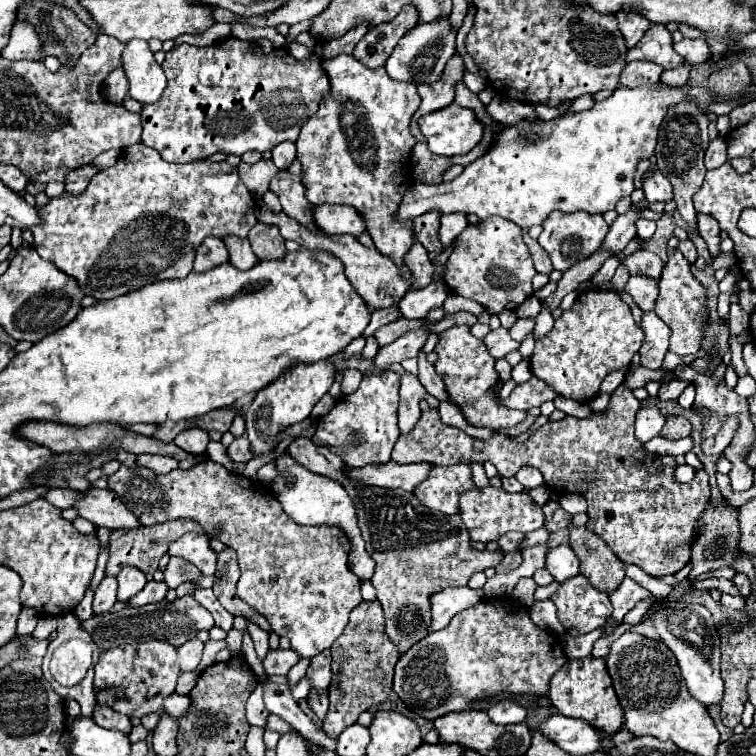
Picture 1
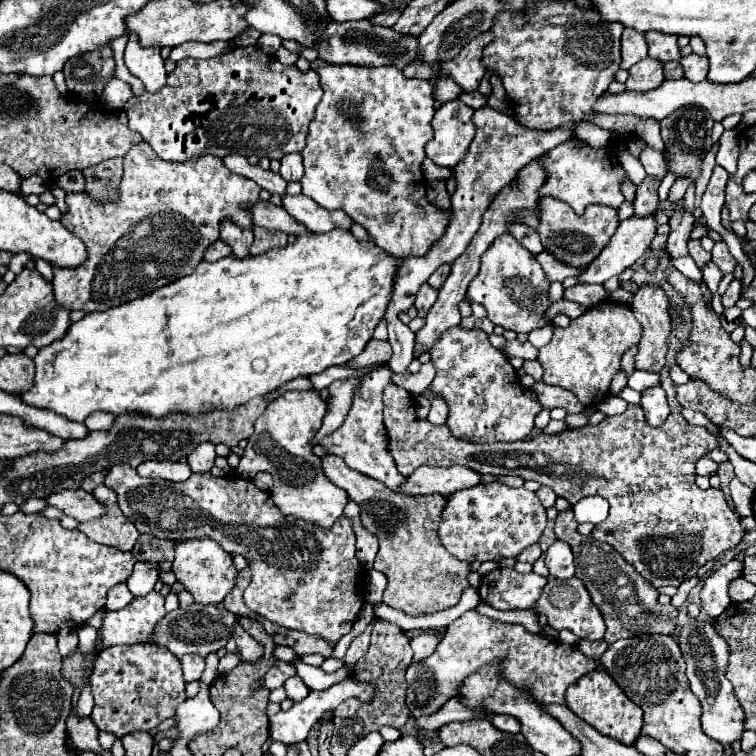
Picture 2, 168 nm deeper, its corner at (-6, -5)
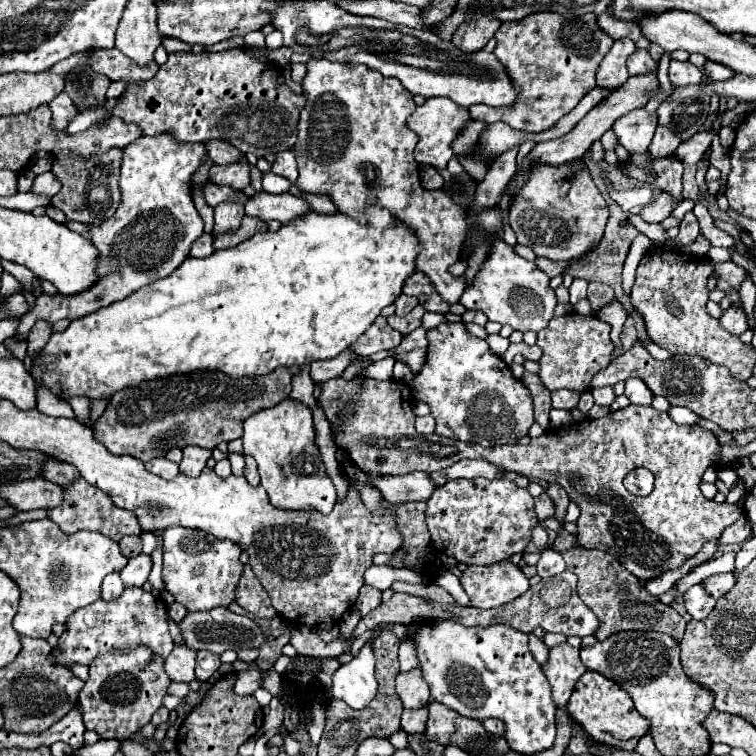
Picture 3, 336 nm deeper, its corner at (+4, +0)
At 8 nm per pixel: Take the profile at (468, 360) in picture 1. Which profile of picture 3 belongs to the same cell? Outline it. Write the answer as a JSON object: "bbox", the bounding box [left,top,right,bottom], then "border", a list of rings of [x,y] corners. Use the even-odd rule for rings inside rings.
{"bbox":[411,322,533,446],"border":[[[445,322],[437,328],[429,330],[429,346],[427,360],[419,374],[415,374],[411,382],[413,396],[421,402],[427,402],[431,408],[431,416],[435,418],[435,434],[445,438],[455,438],[463,442],[477,442],[481,446],[503,446],[517,444],[523,436],[529,434],[533,424],[533,404],[529,398],[529,390],[511,374],[509,366],[501,356],[489,350],[489,344],[467,332],[465,324]]]}

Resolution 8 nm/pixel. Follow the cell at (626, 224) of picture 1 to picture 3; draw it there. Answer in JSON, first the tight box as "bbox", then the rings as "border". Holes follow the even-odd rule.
{"bbox":[649,126,681,158],"border":[[[659,126],[653,140],[651,140],[649,152],[651,152],[653,158],[671,156],[677,150],[679,144],[681,144],[681,138],[677,138],[677,134],[673,134],[673,130],[669,130],[665,126]]]}

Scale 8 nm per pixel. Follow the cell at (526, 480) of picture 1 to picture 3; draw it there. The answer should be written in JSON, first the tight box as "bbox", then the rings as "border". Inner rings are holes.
{"bbox":[535,492,555,522],"border":[[[545,492],[535,498],[535,512],[537,512],[539,522],[545,522],[547,518],[555,516],[555,504],[553,504],[553,500]]]}

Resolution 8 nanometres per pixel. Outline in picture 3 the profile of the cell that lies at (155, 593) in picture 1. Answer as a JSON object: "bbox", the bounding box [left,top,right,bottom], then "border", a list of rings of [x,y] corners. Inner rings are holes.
{"bbox":[51,588,173,668],"border":[[[125,588],[115,600],[97,600],[87,608],[73,612],[69,622],[65,622],[65,632],[59,636],[57,648],[51,652],[55,664],[71,668],[73,664],[89,666],[97,654],[109,650],[135,650],[137,646],[147,646],[155,650],[157,656],[167,658],[173,650],[173,640],[169,634],[167,606],[155,594],[143,588]]]}

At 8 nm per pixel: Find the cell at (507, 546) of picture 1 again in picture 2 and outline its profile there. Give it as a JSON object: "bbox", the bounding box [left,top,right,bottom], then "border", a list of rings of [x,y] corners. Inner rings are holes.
{"bbox":[517,543,541,563],"border":[[[535,543],[533,547],[527,547],[527,549],[523,549],[523,553],[521,553],[521,555],[517,555],[517,561],[535,563],[539,555],[541,555],[541,547],[539,547],[539,543]]]}

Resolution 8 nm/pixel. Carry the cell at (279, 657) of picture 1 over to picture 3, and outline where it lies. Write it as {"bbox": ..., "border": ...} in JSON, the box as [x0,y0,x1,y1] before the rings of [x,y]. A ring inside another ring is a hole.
{"bbox":[237,668,261,696],"border":[[[257,668],[251,670],[241,670],[237,672],[237,694],[245,696],[245,694],[253,694],[261,684],[261,674],[257,672]]]}

